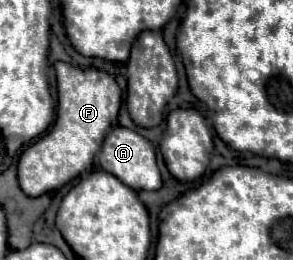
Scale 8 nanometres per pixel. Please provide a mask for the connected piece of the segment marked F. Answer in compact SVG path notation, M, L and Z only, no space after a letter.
M55 62L55 72L59 90L55 126L19 158L19 186L27 196L41 196L59 190L63 184L91 168L121 106L121 90L107 72L95 68L73 68L65 62Z

